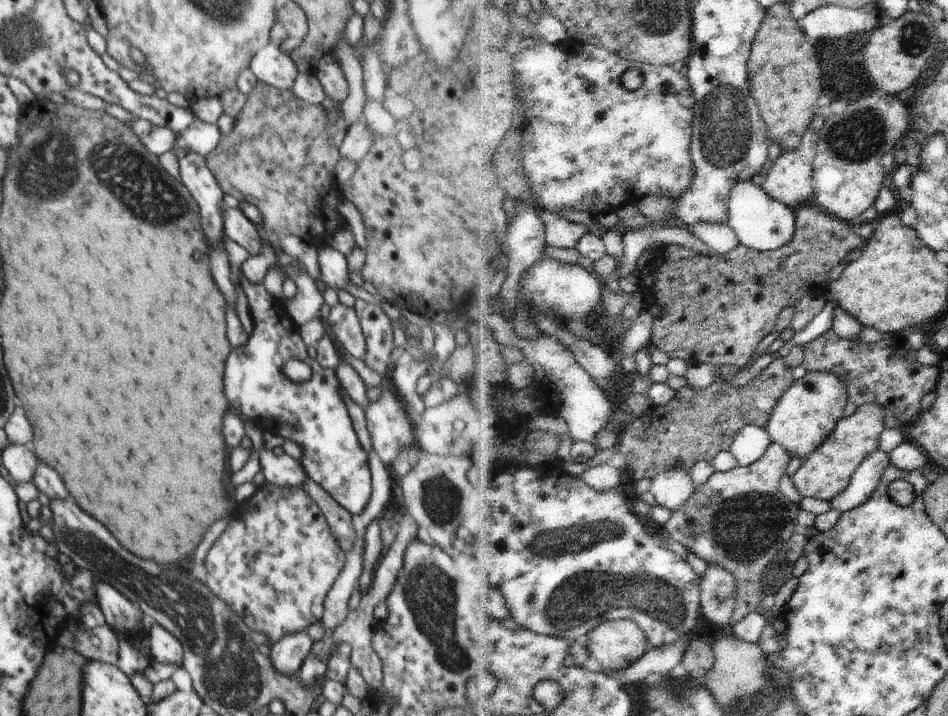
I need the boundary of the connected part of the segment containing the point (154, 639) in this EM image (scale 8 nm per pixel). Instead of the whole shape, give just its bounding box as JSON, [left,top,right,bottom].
[149,623,183,668]

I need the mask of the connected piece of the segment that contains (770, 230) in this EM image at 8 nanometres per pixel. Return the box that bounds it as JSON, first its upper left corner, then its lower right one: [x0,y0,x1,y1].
[729,180,799,251]

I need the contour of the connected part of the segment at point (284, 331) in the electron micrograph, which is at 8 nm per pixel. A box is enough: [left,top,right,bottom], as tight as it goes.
[224,272,372,516]

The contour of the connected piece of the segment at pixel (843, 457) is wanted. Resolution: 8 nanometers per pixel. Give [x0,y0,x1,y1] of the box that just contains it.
[793,402,888,503]

